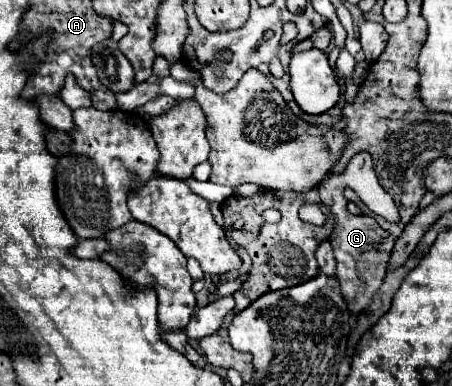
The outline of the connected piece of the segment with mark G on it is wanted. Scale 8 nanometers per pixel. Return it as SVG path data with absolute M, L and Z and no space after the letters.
M328 174L322 184L318 186L320 202L326 204L334 216L334 230L330 236L334 256L338 262L336 276L340 280L344 298L348 302L348 308L352 312L362 312L368 308L374 292L382 286L384 274L386 274L390 252L394 248L394 236L388 234L384 228L378 226L378 222L372 216L354 216L346 210L346 198L342 194L344 184L340 182L338 174Z

